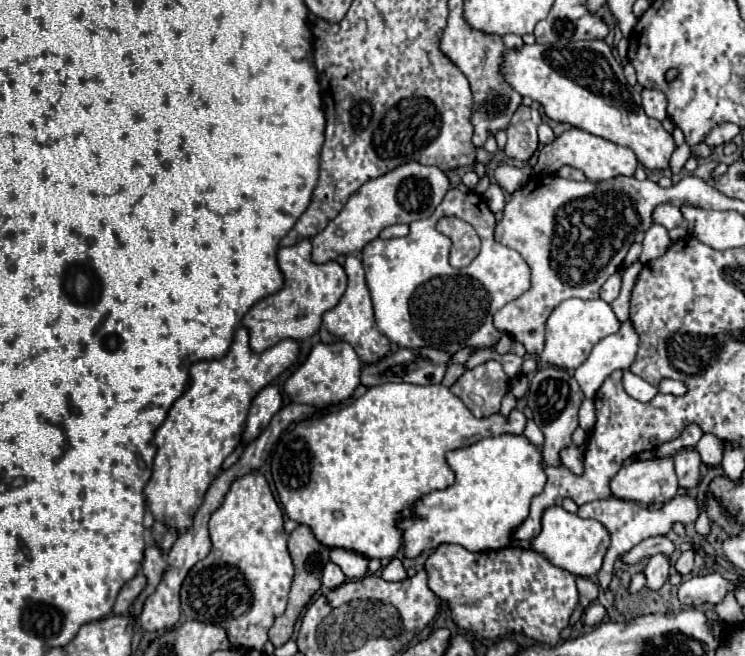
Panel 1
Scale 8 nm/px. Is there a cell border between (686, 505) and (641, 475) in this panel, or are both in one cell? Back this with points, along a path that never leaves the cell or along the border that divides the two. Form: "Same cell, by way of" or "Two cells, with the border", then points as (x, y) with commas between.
Two cells, with the border (611, 495), (614, 495), (616, 498), (622, 498), (622, 500), (632, 500), (632, 502), (637, 502), (639, 505), (656, 507), (664, 505), (681, 492)

